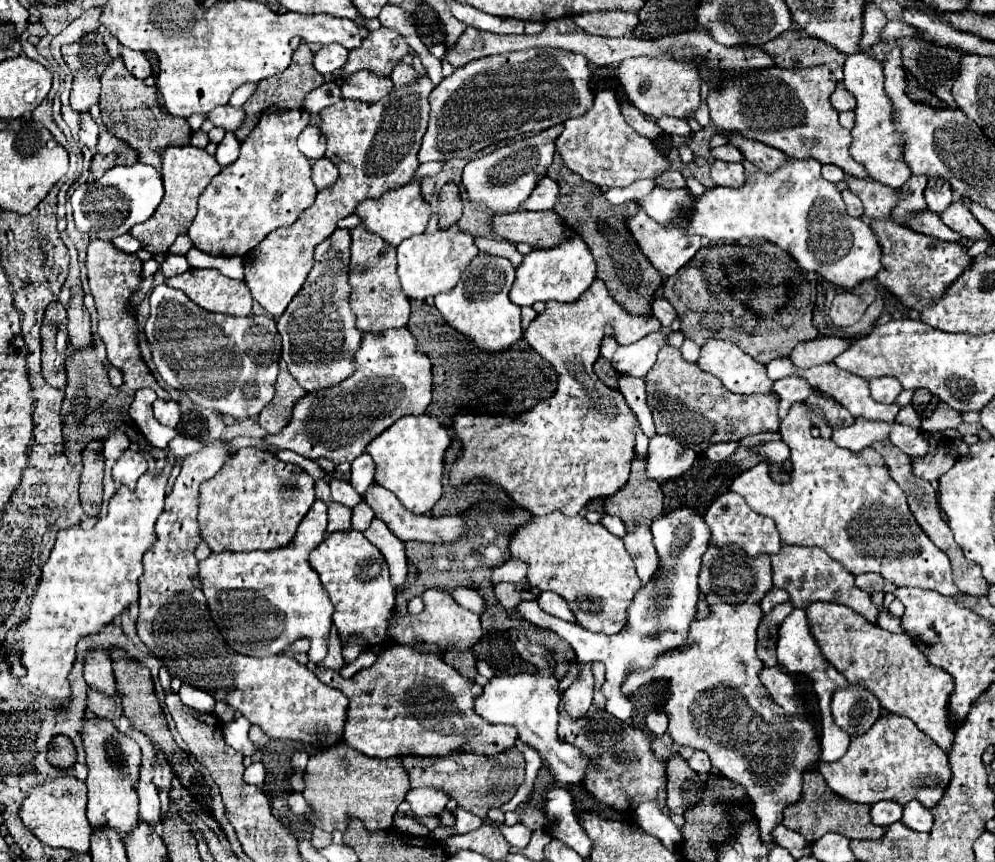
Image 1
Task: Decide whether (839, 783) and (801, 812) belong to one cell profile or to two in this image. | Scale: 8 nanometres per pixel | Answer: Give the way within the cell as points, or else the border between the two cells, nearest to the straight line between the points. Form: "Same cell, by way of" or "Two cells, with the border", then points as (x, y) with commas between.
Two cells, with the border (818, 769), (823, 775), (827, 786), (836, 795), (852, 803), (864, 804), (869, 808)

